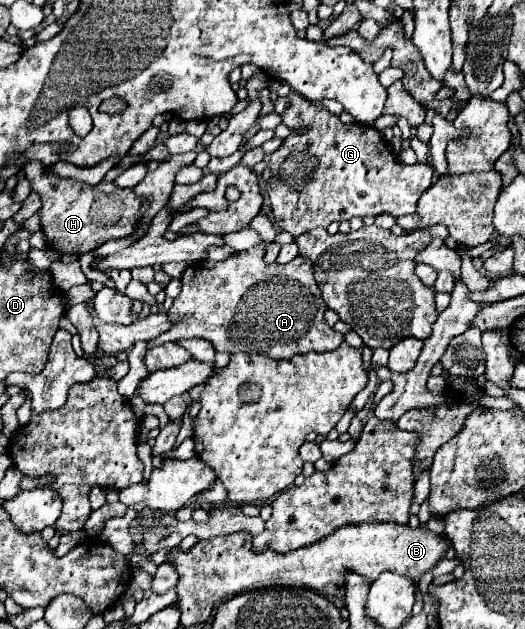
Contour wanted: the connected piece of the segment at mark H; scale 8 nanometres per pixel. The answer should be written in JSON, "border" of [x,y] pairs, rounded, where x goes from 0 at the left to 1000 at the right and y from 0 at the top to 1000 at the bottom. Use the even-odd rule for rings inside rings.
{"border":[[[55,258],[44,264],[61,302],[80,313],[72,343],[88,385],[99,397],[110,397],[114,404],[164,404],[213,378],[236,378],[255,369],[267,347],[270,318],[255,308],[251,299],[229,302],[213,289],[168,296],[133,285],[107,283],[91,277],[90,269],[76,258]]]}

